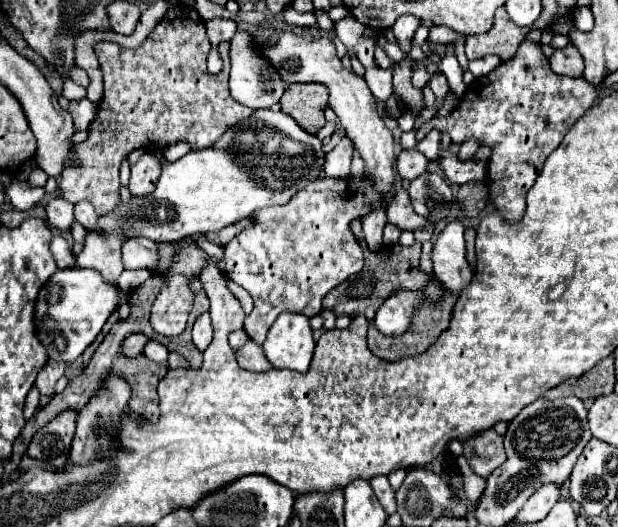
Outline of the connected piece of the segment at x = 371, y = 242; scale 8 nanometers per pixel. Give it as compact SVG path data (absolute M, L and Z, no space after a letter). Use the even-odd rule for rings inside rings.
M374 207L366 215L360 217L364 239L370 247L370 251L378 251L382 247L382 229L386 225L386 209Z

